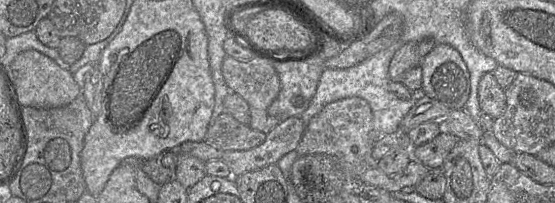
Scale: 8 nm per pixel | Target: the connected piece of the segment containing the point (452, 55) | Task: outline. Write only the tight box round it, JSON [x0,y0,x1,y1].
[421,44,470,111]

